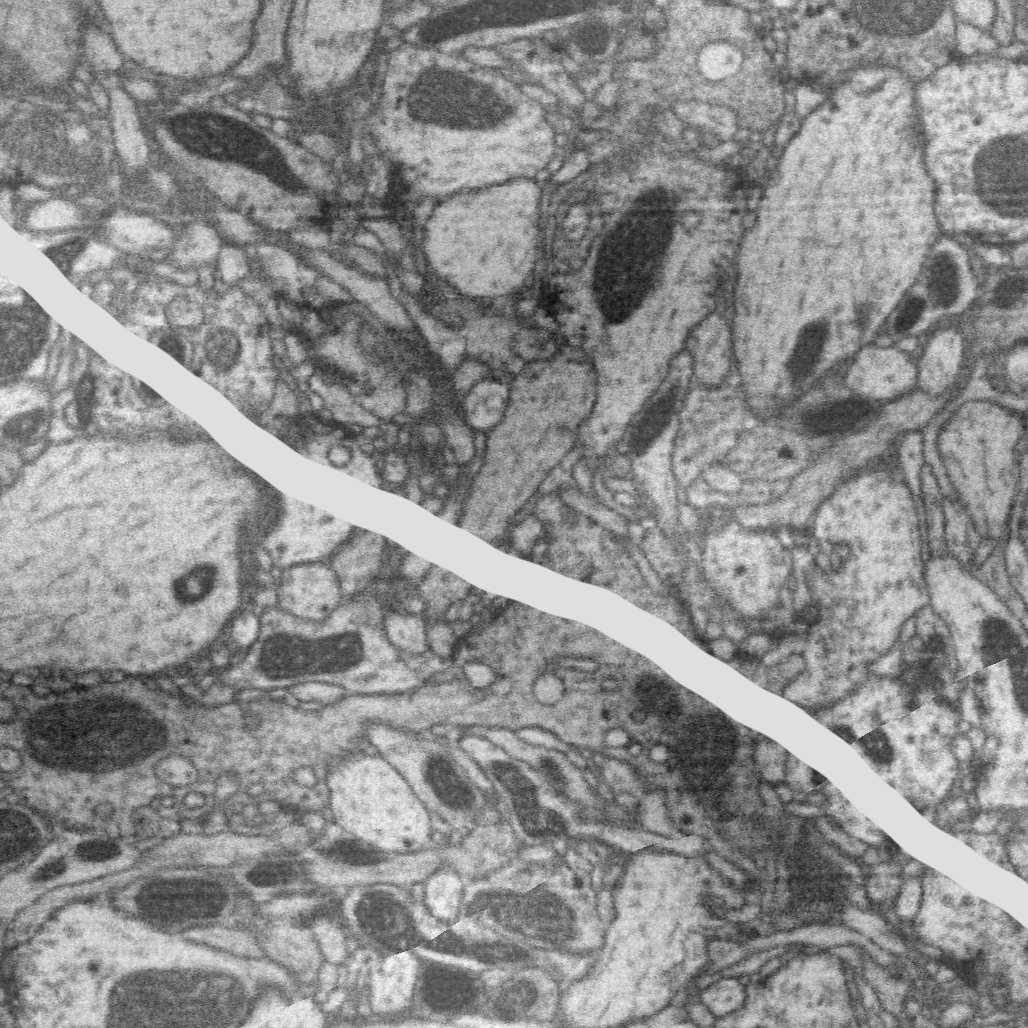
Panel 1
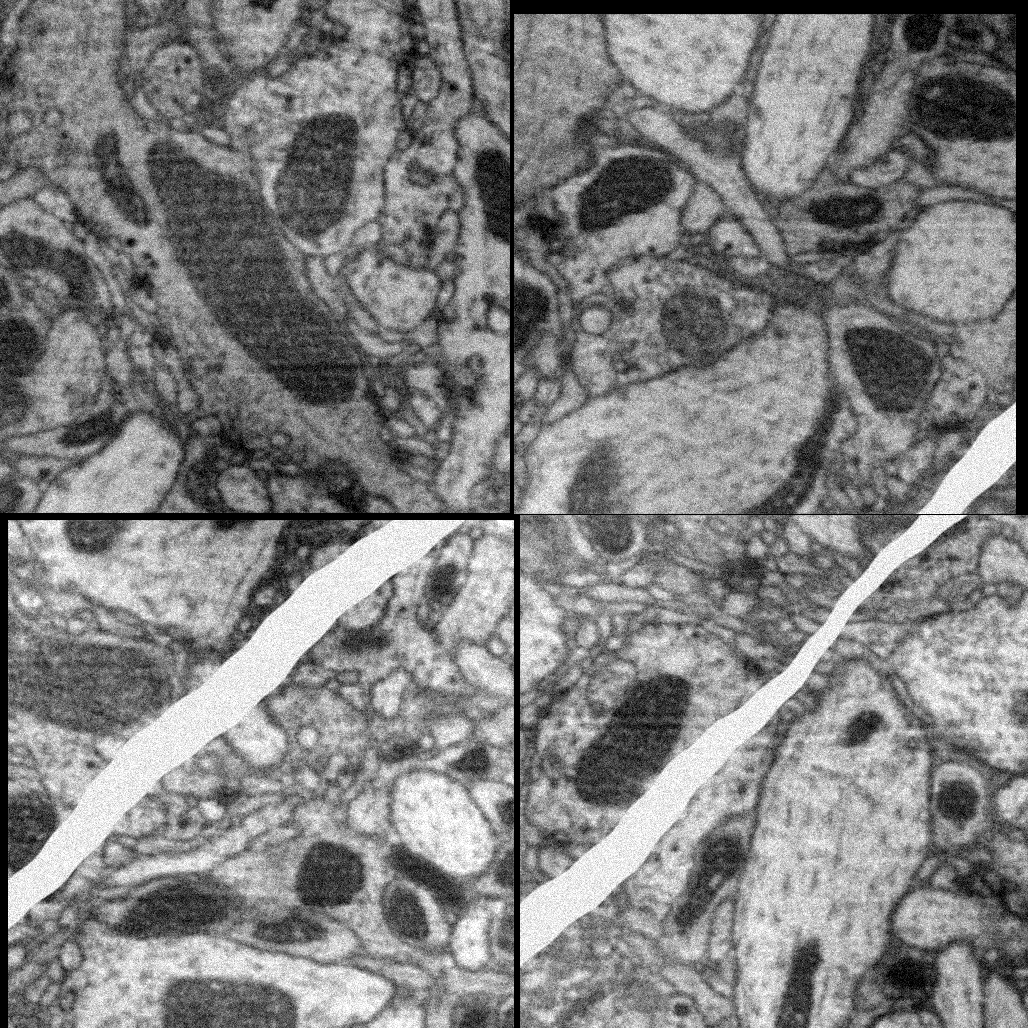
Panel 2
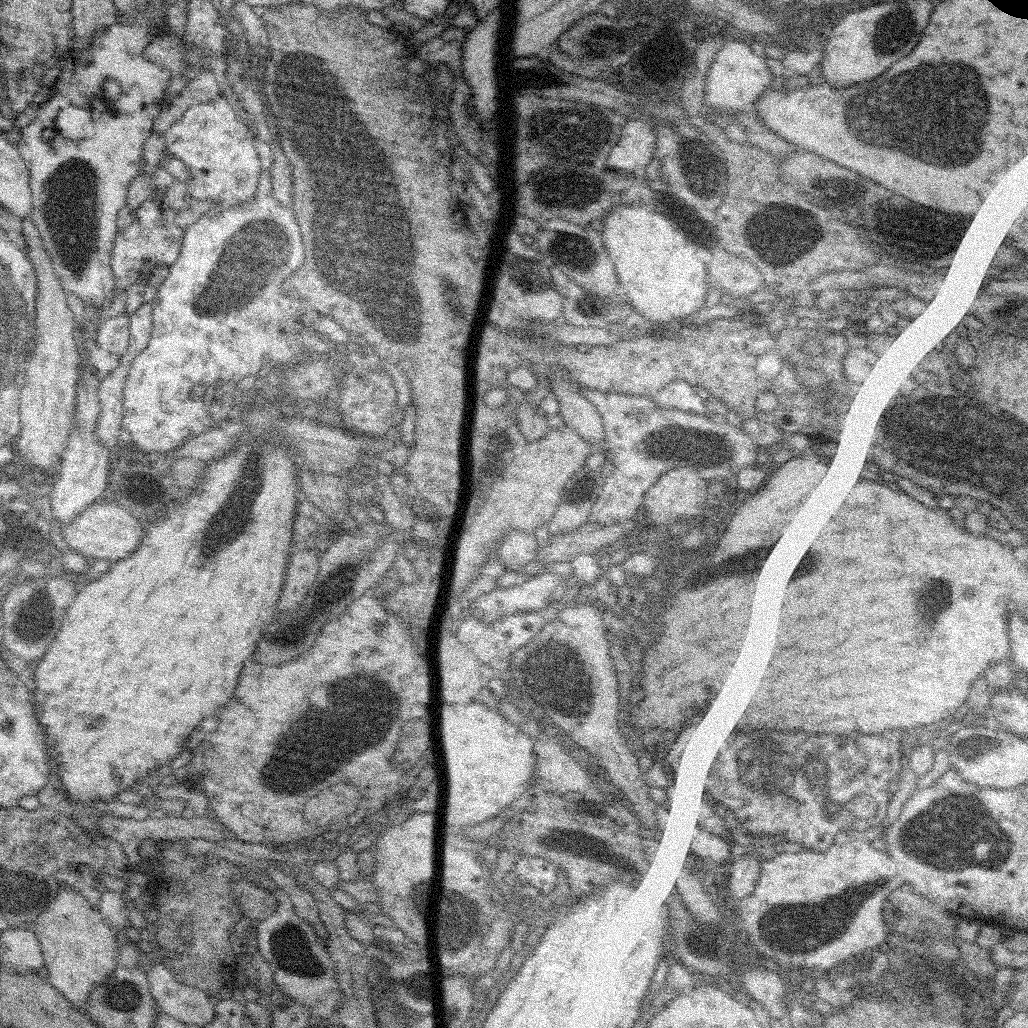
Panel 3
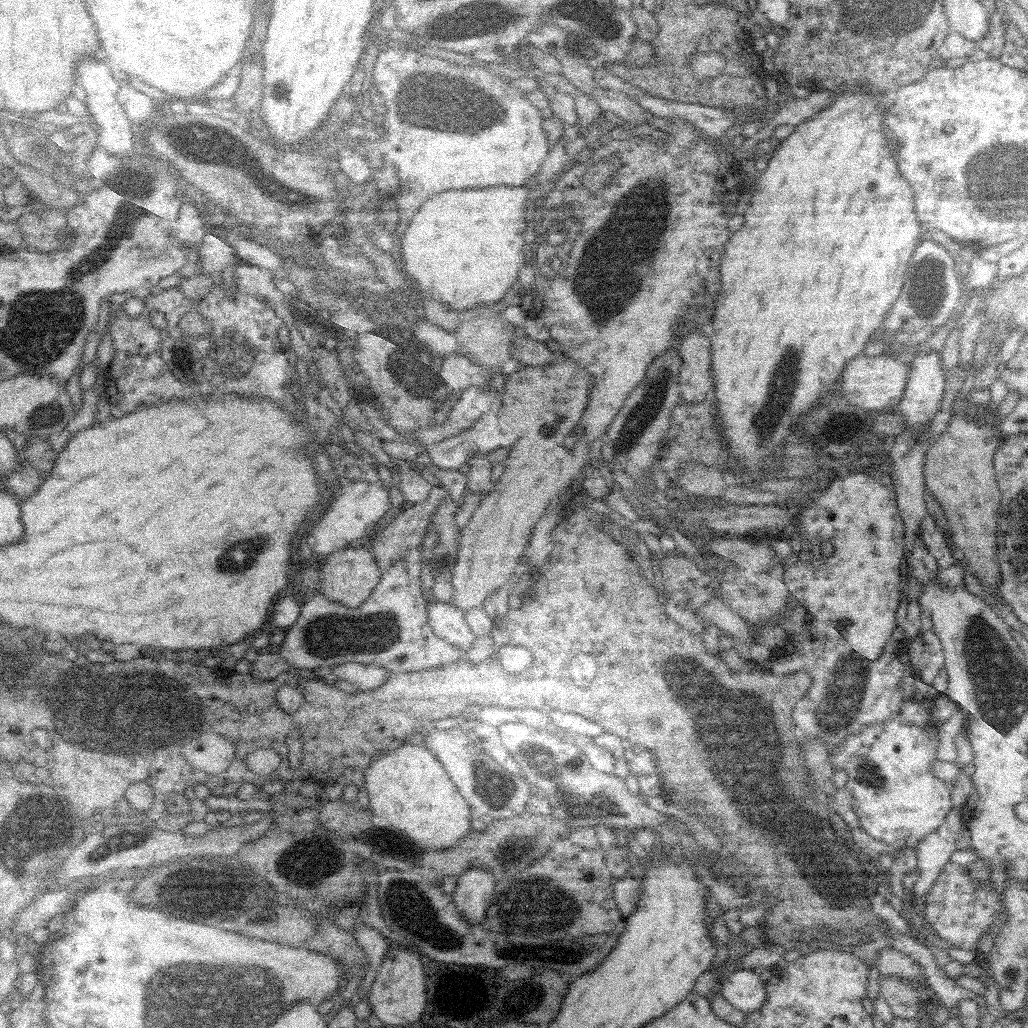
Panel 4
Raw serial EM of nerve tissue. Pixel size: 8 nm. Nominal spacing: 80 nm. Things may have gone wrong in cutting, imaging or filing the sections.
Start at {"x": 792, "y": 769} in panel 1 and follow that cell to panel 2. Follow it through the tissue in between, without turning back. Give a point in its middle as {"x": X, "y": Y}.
{"x": 401, "y": 299}

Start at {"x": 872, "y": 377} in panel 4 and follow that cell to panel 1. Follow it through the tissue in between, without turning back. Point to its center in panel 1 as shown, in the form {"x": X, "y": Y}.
{"x": 884, "y": 374}

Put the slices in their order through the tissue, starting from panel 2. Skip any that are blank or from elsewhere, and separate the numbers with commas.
2, 3, 4, 1

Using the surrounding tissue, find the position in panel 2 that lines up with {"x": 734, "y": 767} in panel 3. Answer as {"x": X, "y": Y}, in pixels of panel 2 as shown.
{"x": 727, "y": 326}

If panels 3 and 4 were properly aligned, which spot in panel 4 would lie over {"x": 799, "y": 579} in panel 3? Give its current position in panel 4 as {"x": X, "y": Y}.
{"x": 240, "y": 535}

